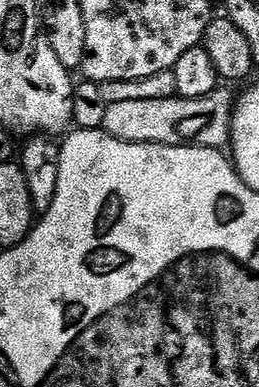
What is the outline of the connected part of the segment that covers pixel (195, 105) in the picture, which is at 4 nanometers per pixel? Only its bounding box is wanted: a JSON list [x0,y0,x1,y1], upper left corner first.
[102,88,232,150]

